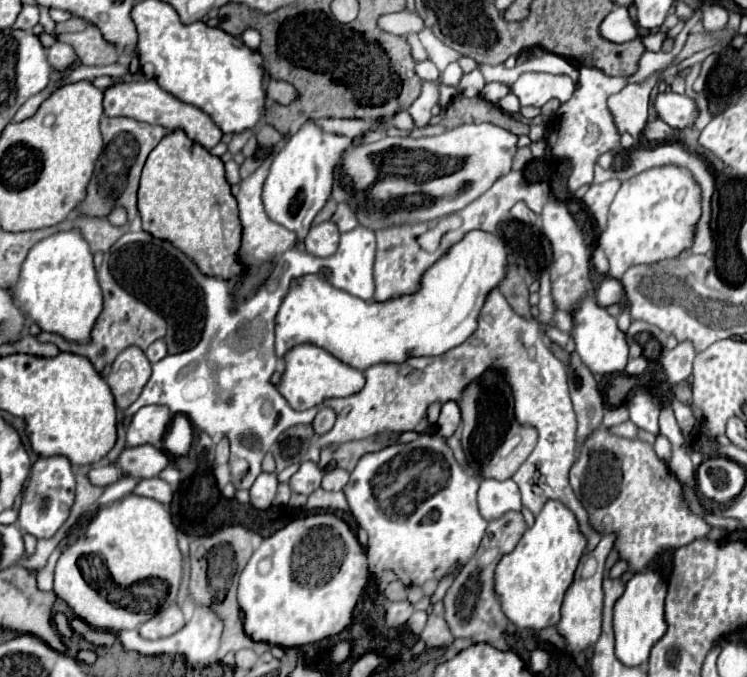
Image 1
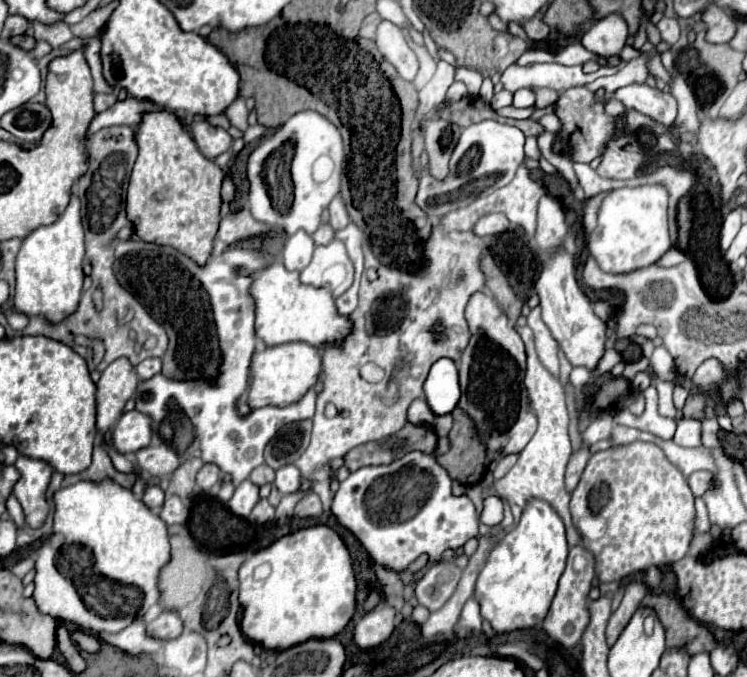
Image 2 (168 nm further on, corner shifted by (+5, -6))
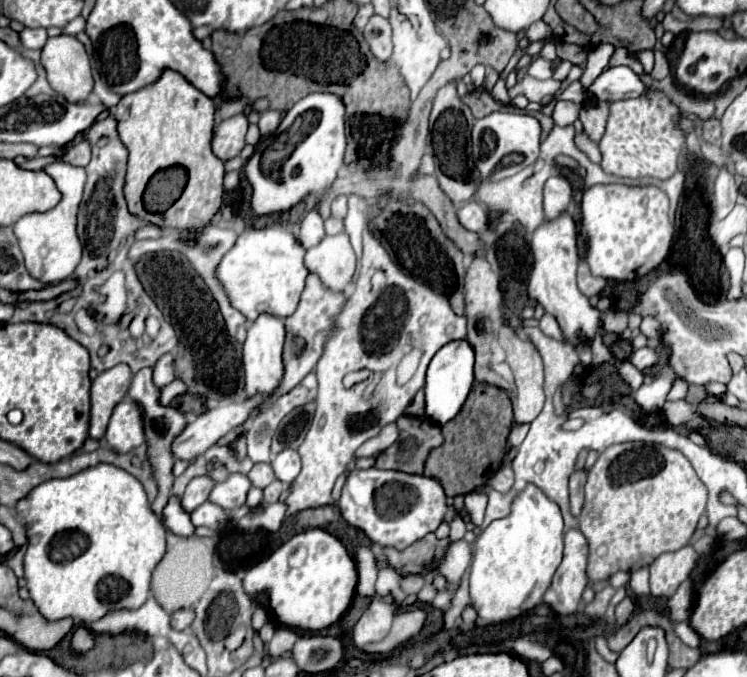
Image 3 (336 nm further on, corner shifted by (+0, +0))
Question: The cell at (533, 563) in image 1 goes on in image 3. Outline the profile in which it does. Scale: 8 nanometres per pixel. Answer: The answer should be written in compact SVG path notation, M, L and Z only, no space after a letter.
M527 485L523 493L517 495L511 515L505 519L493 521L475 541L473 547L473 563L469 575L469 591L471 603L477 609L479 617L487 623L501 623L519 617L523 611L537 607L551 585L551 579L561 565L563 559L563 517L561 509L555 501L551 501L539 487Z

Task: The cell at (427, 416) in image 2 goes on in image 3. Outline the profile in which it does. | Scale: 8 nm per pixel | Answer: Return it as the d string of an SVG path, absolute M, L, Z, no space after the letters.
M423 391L416 393L415 399L413 399L413 403L407 407L405 415L409 415L409 417L423 417L423 415L425 415L425 395L423 395Z

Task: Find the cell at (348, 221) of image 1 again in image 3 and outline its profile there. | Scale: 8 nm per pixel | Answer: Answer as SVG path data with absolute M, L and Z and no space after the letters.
M339 195L333 203L331 203L331 215L337 219L345 219L347 215L347 197Z

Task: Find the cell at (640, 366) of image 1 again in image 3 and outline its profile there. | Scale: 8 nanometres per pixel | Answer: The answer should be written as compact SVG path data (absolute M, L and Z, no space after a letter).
M643 347L643 349L637 349L631 359L629 359L639 371L645 371L649 367L655 367L657 365L657 353L651 349L651 347Z

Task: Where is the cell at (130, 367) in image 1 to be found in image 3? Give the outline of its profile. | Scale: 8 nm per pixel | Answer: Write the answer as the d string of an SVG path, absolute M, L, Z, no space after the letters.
M119 363L103 373L91 385L91 427L89 437L101 439L115 405L127 395L133 373L125 363Z

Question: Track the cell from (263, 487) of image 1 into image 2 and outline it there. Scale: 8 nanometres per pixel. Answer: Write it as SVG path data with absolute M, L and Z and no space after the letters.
M242 481L240 485L236 485L234 489L234 495L228 499L228 507L234 515L238 517L248 517L252 507L258 503L258 487L250 481Z

